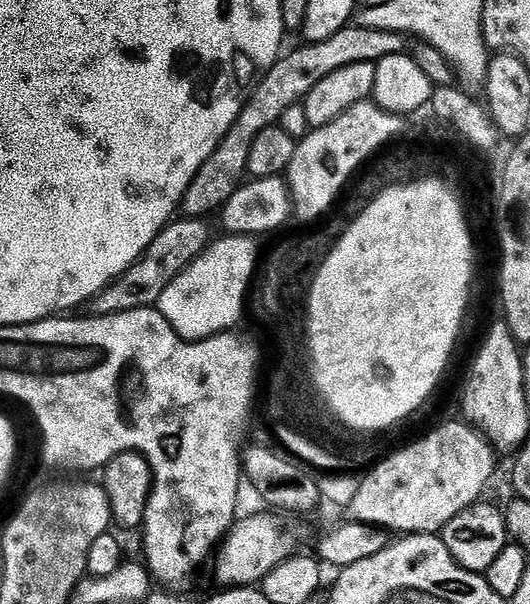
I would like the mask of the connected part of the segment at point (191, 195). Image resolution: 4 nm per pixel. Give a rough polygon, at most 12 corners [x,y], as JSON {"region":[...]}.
{"region":[[348,25],[304,42],[256,83],[193,177],[187,217],[221,212],[248,178],[249,149],[289,105],[345,65],[408,50],[400,31]]}

